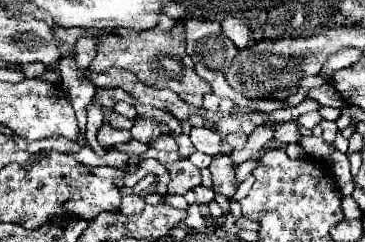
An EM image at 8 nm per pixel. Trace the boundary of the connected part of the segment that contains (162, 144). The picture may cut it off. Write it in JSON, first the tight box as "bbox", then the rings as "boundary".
{"bbox":[148,134,178,152],"boundary":[[[160,134],[156,140],[148,142],[148,146],[154,148],[154,150],[164,150],[164,152],[178,150],[178,144],[176,144],[176,140],[174,140],[172,134]]]}

